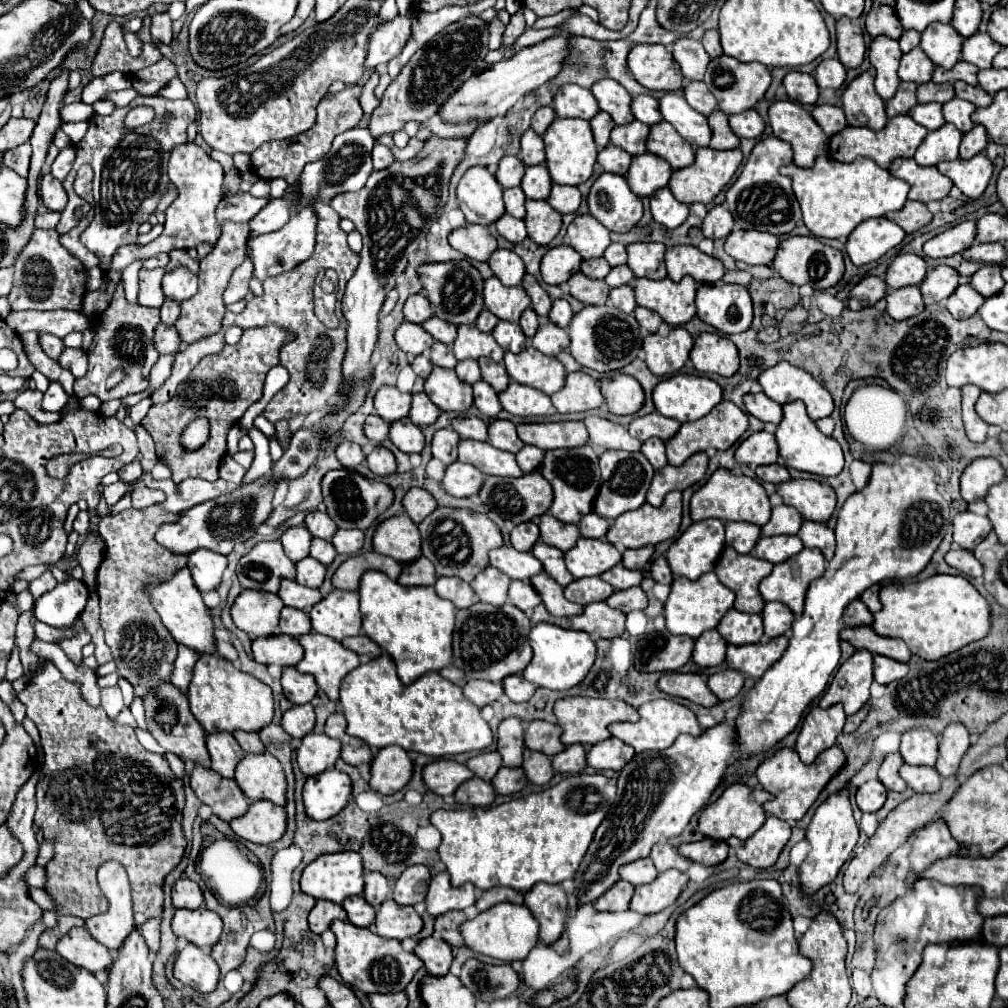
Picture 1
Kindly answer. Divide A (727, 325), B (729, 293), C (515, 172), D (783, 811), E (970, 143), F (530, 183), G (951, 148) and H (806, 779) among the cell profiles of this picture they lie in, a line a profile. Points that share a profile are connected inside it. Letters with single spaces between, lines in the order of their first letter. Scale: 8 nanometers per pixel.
A B
C
D H
E
F
G

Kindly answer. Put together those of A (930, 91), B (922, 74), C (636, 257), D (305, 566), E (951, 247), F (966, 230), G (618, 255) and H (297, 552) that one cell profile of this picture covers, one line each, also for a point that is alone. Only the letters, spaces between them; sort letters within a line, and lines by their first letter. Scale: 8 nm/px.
A
B
C
D
E F
G
H

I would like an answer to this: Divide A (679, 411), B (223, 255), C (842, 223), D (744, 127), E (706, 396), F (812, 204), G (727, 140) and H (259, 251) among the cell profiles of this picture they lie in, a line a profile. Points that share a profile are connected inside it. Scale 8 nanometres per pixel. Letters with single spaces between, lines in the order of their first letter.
A E
B
C F
D
G
H

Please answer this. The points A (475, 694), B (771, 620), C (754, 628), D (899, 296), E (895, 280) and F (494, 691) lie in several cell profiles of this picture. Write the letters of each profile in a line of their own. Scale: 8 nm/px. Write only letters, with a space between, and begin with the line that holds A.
A F
B
C
D
E

